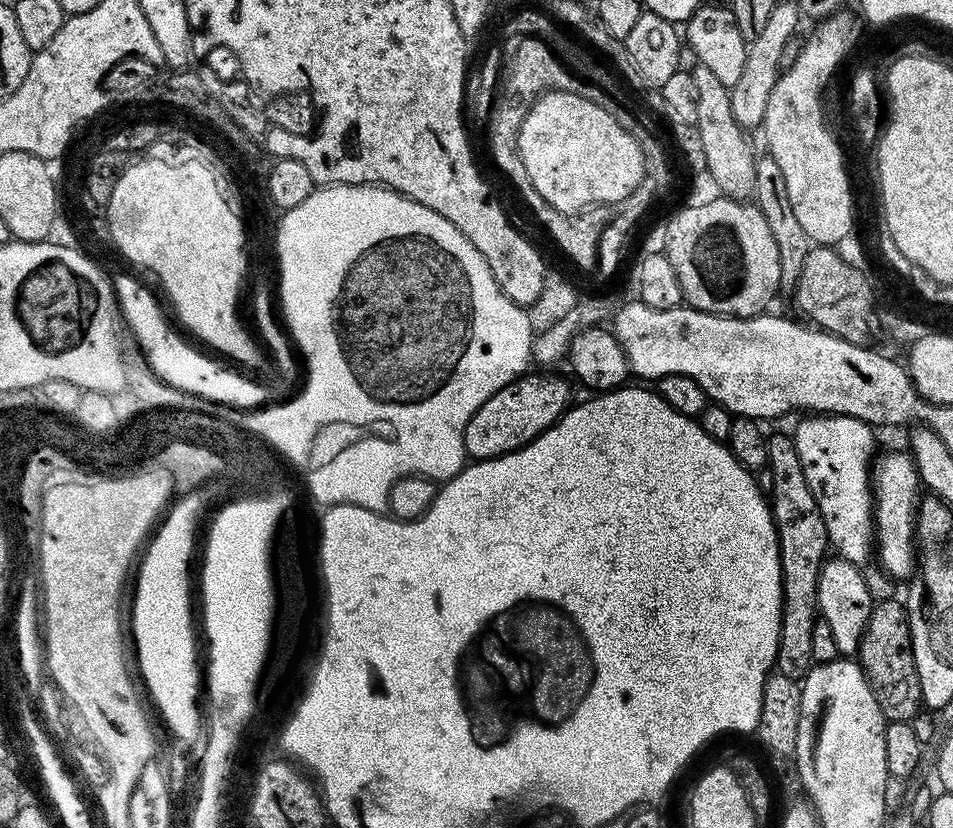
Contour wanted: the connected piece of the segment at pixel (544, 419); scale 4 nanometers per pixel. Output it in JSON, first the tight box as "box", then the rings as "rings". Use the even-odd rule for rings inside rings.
{"box":[464,374,568,461],"rings":[[[525,374],[495,392],[470,418],[464,431],[464,451],[473,461],[492,460],[526,446],[568,411],[567,382],[560,376],[532,375]]]}

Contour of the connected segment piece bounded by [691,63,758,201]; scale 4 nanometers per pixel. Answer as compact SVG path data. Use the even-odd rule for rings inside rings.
M697 63L691 69L694 83L698 85L698 118L695 126L702 134L702 147L705 150L708 169L725 197L747 201L753 195L754 170L758 159L752 153L749 133L734 118L731 109L731 91L706 66Z

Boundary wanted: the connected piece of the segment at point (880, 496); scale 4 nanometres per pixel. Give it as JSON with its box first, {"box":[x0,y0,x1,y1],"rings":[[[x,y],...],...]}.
{"box":[870,451,921,577],"rings":[[[907,451],[884,452],[875,457],[870,469],[872,478],[872,495],[874,497],[874,552],[880,556],[879,567],[883,569],[889,577],[913,575],[914,572],[914,548],[908,545],[910,540],[910,529],[914,524],[914,501],[917,499],[916,491],[921,491],[920,475],[916,472],[916,463]]]}

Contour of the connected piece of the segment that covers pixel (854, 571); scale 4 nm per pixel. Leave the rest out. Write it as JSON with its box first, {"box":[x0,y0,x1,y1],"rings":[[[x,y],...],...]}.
{"box":[816,558,874,658],"rings":[[[828,558],[820,567],[816,606],[822,617],[823,627],[825,624],[829,634],[832,635],[833,646],[840,651],[837,653],[844,658],[852,658],[859,653],[860,640],[864,637],[864,628],[868,625],[868,619],[872,613],[874,598],[866,586],[864,578],[865,573],[849,560]]]}

